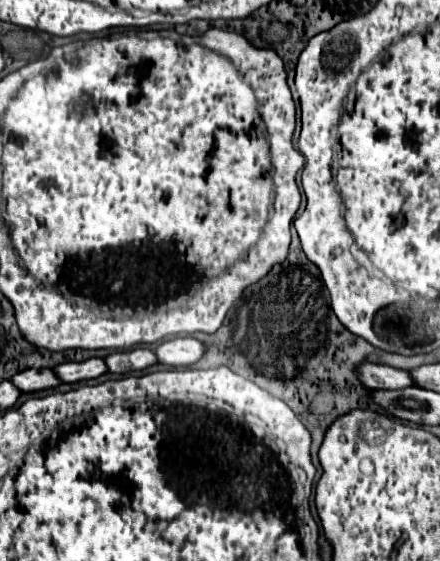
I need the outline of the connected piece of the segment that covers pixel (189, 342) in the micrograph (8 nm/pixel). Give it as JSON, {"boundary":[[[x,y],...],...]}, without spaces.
{"boundary":[[[177,337],[171,341],[165,341],[157,347],[155,355],[159,363],[169,367],[189,367],[197,363],[205,355],[205,343],[201,343],[195,337]]]}

